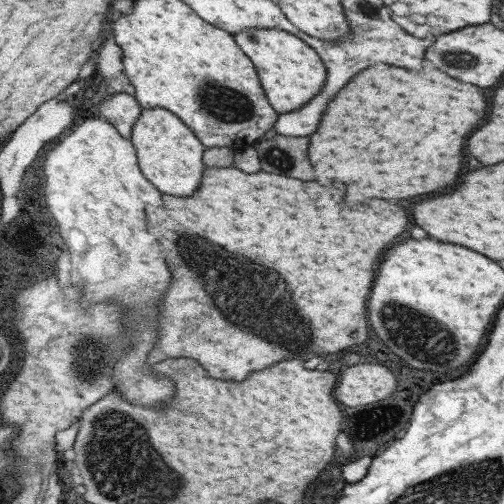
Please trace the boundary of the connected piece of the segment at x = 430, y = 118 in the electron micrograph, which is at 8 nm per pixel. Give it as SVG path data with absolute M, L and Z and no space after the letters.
M386 64L368 66L366 70L356 74L356 78L352 78L348 82L348 86L344 86L328 102L328 106L326 106L326 110L322 114L322 122L320 122L318 130L310 136L308 156L310 156L310 162L312 162L314 172L316 172L316 182L320 182L320 184L326 184L326 182L342 182L342 184L346 184L346 198L350 198L350 202L354 202L354 204L358 204L362 200L368 200L368 198L416 198L416 196L424 196L424 194L442 192L442 190L446 190L446 188L450 188L450 186L454 186L458 182L456 176L460 174L460 168L464 164L462 162L464 140L466 140L466 136L470 132L474 132L484 122L486 106L488 106L486 96L482 94L482 90L478 86L472 86L472 84L466 84L466 82L458 82L458 80L446 76L444 72L436 70L436 68L432 68L432 70L424 68L424 70L416 72L416 70L404 70L404 68L386 66Z

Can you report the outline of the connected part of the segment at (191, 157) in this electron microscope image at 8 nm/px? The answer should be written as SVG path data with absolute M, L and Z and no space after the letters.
M162 107L142 109L134 121L131 141L136 149L137 161L143 175L163 194L189 197L202 178L205 146L173 112Z

